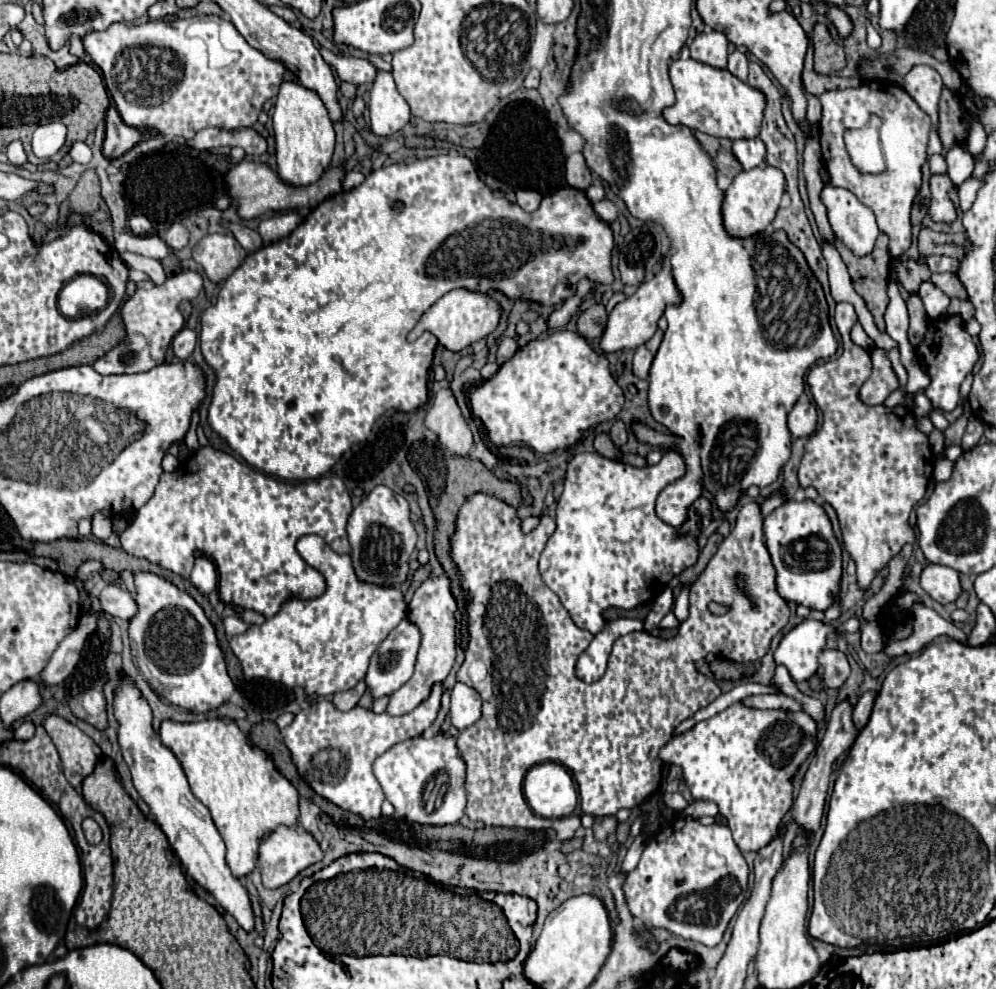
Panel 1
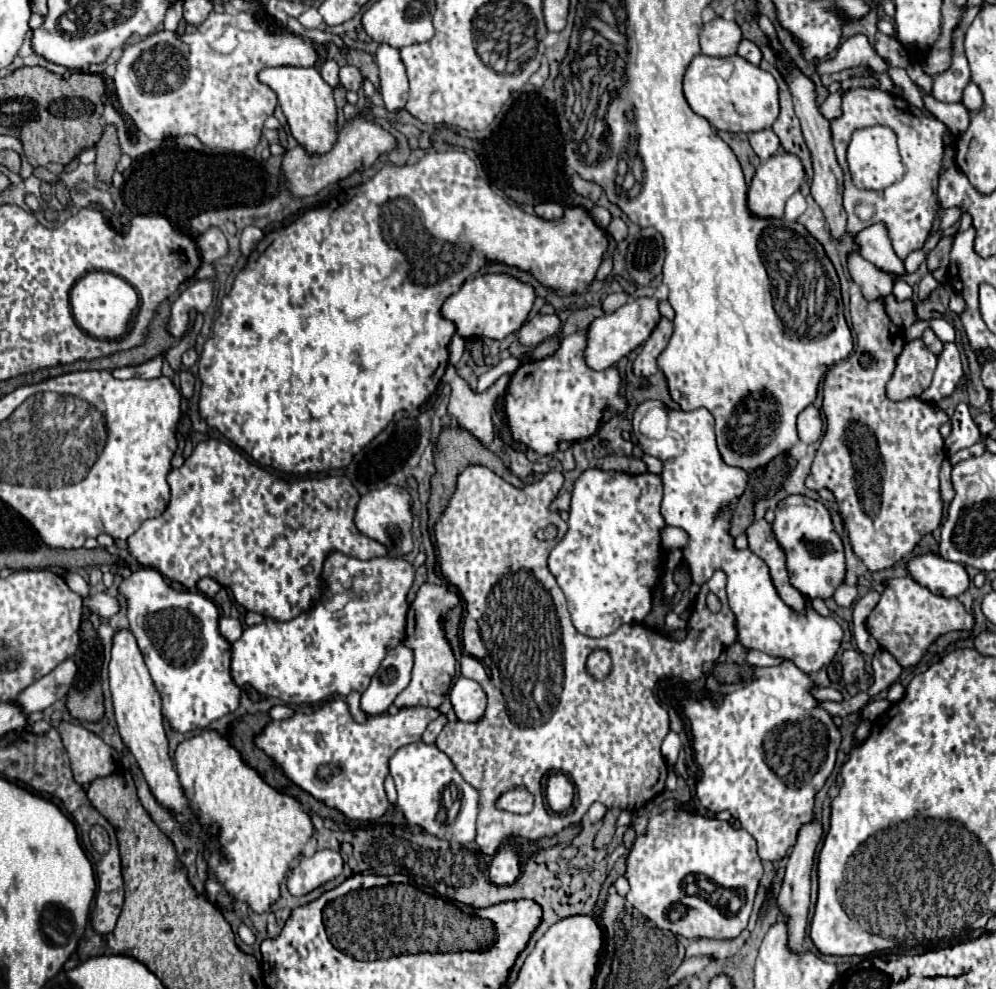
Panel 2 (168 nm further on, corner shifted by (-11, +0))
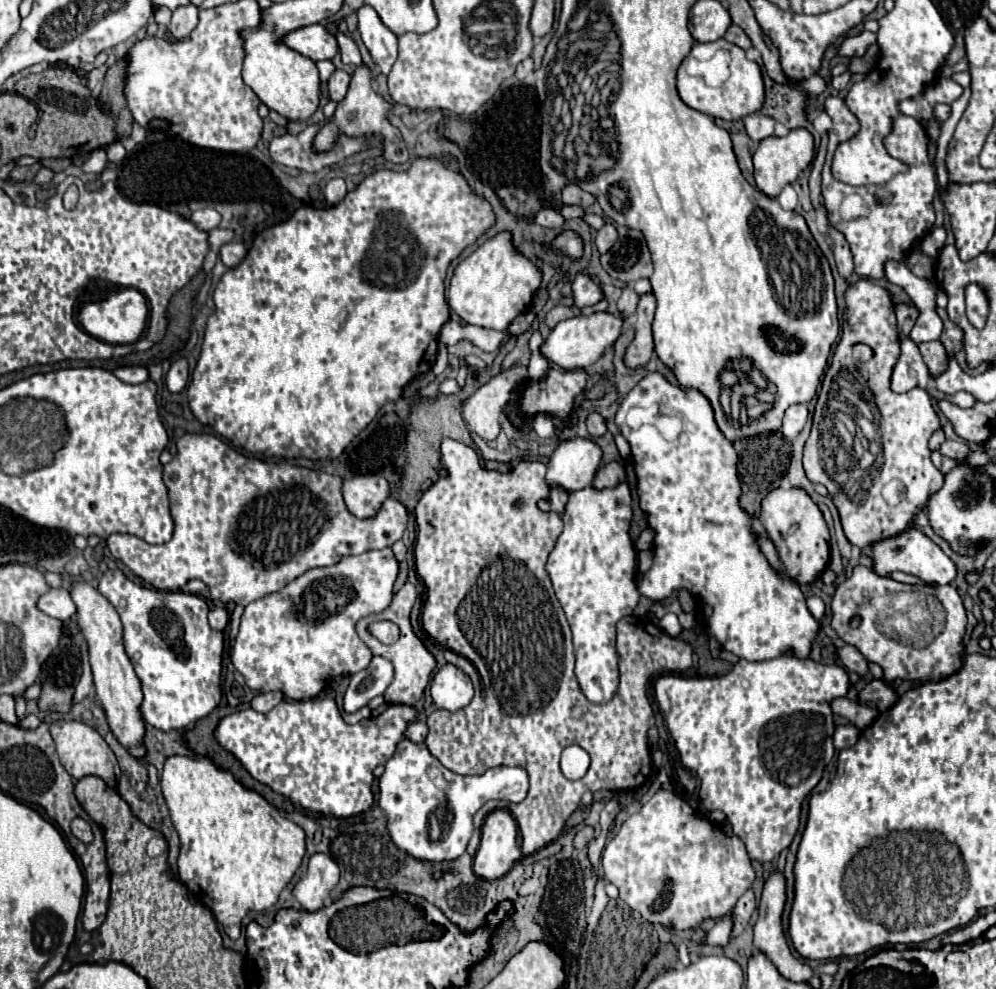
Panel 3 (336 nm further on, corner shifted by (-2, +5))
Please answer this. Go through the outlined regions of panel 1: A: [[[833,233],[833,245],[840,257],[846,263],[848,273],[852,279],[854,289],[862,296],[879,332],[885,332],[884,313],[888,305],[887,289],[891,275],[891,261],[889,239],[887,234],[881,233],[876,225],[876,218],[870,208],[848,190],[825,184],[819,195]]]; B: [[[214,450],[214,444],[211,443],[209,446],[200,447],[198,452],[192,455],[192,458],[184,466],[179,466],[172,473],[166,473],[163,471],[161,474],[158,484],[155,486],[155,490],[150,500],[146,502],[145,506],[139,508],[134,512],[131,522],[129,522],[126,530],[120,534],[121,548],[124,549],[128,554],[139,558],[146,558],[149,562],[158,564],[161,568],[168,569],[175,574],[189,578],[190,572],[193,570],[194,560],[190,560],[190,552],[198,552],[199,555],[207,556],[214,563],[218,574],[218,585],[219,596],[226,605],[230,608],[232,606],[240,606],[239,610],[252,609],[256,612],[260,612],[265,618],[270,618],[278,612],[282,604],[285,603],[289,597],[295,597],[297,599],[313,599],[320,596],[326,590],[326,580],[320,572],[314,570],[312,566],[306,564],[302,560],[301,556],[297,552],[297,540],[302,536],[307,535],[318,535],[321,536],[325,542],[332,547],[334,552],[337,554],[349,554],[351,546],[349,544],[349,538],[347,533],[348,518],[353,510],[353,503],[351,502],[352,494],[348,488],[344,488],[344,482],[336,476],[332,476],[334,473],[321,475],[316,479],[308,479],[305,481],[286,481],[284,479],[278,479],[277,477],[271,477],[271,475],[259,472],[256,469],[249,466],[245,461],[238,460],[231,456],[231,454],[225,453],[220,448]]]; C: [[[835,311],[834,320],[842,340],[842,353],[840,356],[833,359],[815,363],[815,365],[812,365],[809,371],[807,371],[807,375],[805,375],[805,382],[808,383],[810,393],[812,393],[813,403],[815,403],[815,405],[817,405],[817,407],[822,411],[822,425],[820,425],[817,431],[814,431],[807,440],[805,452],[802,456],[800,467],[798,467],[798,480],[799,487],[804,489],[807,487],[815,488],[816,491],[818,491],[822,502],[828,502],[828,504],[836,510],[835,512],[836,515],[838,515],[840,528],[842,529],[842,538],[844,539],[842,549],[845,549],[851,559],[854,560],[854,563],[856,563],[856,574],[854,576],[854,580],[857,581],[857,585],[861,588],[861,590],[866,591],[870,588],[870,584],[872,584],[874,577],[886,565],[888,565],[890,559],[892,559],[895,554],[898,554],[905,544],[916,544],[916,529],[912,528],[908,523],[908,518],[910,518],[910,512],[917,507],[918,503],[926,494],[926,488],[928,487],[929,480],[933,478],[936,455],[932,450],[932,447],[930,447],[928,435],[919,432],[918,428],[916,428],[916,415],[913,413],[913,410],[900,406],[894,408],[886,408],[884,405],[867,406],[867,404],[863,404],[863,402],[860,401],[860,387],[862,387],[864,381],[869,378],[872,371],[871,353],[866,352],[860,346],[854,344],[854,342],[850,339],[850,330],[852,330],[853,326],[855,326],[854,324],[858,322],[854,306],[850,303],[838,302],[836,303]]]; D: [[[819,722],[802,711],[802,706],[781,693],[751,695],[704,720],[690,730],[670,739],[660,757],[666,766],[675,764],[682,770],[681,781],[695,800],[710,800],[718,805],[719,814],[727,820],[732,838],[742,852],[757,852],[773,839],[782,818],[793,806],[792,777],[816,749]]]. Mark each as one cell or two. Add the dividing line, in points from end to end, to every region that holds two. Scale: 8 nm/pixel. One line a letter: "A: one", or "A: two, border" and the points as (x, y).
A: two, border (881, 233), (876, 238), (872, 249), (867, 254), (859, 256), (835, 236)
B: one
C: one
D: two, border (740, 702), (753, 708), (782, 709), (795, 713), (799, 710), (801, 711)

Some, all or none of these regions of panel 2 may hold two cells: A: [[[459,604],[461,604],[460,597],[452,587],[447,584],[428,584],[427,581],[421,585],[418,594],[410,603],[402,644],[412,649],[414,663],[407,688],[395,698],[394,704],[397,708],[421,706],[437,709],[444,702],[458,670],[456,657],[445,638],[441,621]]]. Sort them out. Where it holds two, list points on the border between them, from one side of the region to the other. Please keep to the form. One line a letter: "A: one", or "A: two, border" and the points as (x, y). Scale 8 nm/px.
A: one

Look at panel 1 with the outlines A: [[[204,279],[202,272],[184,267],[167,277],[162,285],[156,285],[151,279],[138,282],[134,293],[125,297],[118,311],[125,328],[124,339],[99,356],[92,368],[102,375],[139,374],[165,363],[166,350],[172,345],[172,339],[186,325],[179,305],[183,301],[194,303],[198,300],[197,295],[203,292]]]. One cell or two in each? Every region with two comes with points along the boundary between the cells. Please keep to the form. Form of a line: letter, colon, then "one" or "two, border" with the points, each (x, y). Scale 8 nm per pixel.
A: one

